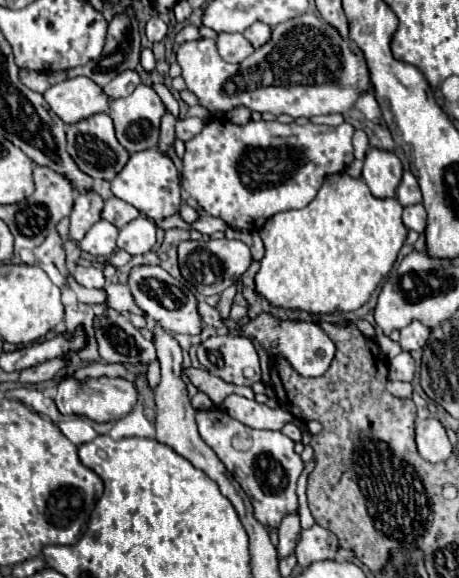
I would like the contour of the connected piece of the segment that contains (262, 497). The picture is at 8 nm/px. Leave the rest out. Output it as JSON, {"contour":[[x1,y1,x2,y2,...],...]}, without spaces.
{"contour":[[223,408,199,410,197,426,201,438,213,448,219,460,227,466,227,470,241,484,245,494,251,498,255,508,255,518,263,526,277,528,287,514,297,514,297,480,303,472,303,460,295,452,295,444,291,438,281,434,279,430,255,430,237,420,233,420]]}

